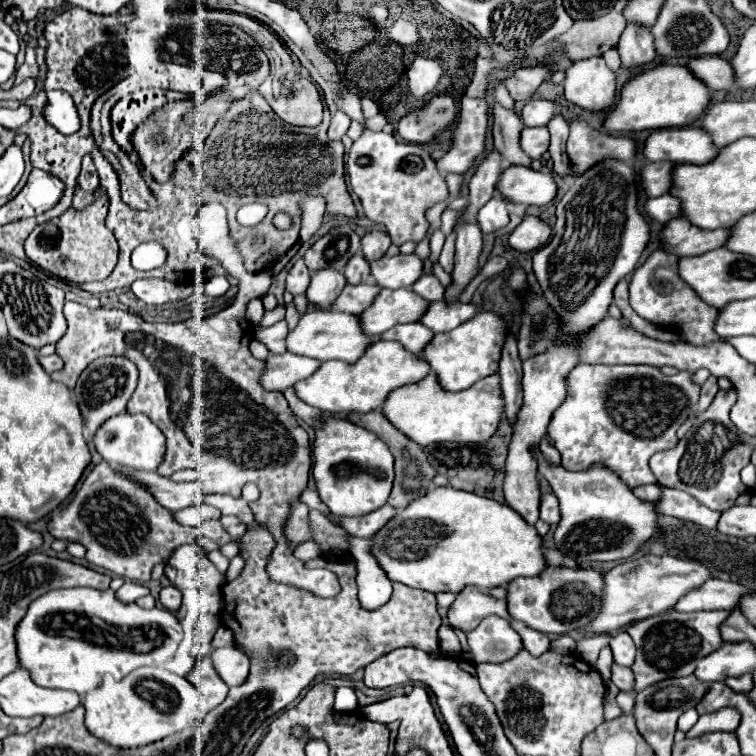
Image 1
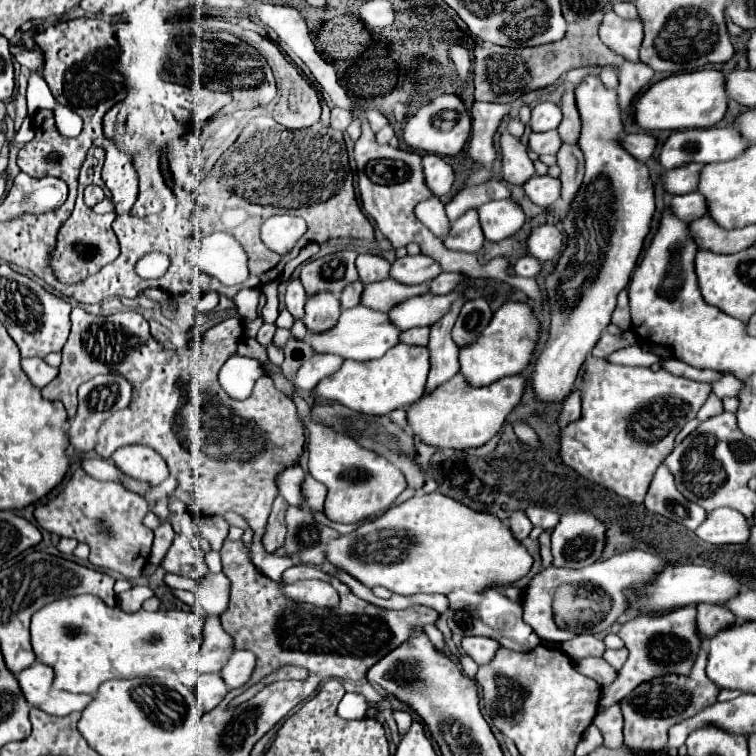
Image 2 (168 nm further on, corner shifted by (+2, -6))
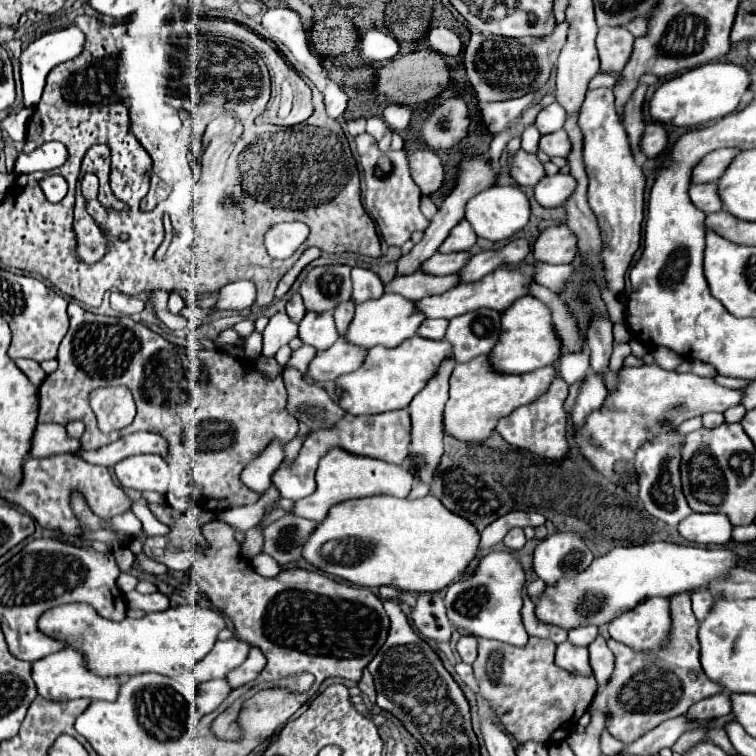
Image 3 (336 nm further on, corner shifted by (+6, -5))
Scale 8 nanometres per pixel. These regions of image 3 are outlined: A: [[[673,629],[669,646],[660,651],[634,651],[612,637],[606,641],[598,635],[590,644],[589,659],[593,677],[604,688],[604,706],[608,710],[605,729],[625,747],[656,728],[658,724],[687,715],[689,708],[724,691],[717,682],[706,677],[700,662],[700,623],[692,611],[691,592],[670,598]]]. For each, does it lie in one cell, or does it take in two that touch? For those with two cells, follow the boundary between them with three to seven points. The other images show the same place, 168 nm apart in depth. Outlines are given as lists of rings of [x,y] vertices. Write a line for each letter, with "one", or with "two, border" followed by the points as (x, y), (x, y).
A: two, border (607, 641), (606, 644), (613, 654), (615, 662), (611, 676), (601, 686)

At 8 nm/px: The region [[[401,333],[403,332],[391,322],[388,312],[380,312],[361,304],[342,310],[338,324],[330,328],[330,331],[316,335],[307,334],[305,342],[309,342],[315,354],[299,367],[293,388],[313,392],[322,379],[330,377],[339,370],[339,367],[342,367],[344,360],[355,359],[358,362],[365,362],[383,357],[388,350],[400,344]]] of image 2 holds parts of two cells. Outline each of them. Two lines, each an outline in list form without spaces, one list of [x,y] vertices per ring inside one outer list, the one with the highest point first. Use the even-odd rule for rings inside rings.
[[[359,304],[357,307],[342,310],[338,324],[330,328],[330,331],[316,335],[307,334],[305,342],[309,342],[314,348],[315,354],[334,354],[345,360],[365,362],[383,357],[388,350],[400,344],[401,333],[403,332],[391,322],[388,312],[380,312]]]
[[[314,354],[299,367],[293,388],[313,392],[322,379],[330,377],[339,370],[339,367],[342,367],[344,360],[339,358],[339,355],[334,354]]]

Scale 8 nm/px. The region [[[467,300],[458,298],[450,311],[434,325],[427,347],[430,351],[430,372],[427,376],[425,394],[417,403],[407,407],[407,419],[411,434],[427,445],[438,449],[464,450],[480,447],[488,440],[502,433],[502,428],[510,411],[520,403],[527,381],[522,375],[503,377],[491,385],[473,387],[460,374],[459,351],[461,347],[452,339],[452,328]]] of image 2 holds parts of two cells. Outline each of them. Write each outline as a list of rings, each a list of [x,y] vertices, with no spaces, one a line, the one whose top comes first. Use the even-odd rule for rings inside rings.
[[[458,298],[442,319],[429,326],[431,333],[427,347],[431,354],[431,366],[427,376],[425,394],[435,391],[435,388],[448,382],[460,371],[459,351],[461,347],[453,341],[451,333],[458,314],[466,302],[465,298]]]
[[[458,372],[448,382],[424,394],[417,403],[407,407],[407,419],[411,434],[427,445],[438,449],[464,450],[480,447],[488,440],[502,433],[510,411],[520,403],[527,381],[522,375],[503,377],[491,385],[473,387]]]

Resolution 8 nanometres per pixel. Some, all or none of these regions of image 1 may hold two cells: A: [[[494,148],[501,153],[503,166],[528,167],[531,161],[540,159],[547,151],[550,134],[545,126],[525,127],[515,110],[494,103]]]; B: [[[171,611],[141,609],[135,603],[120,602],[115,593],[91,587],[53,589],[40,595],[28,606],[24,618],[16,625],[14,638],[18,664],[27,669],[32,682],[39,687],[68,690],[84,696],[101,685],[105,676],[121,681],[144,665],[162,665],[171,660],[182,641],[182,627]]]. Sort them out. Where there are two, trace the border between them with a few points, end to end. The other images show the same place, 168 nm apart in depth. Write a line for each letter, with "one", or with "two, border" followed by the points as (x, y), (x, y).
A: two, border (524, 125), (521, 128), (518, 142), (520, 147), (533, 159)
B: one

